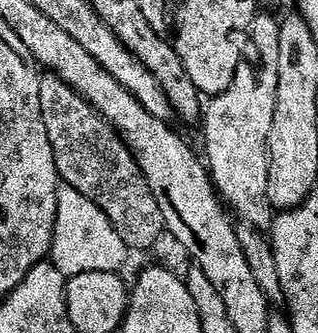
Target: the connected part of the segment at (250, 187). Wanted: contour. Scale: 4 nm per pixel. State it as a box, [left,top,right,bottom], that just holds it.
[202,16,279,231]

